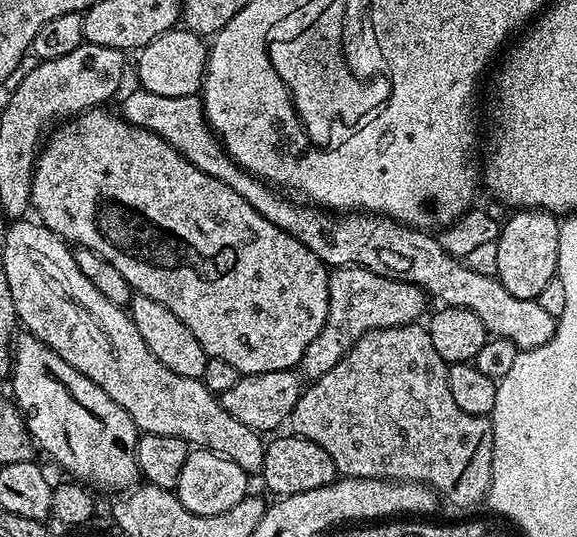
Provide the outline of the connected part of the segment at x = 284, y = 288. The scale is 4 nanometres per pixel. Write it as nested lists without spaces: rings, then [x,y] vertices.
[[[92,108],[84,110],[81,114],[76,114],[56,125],[54,129],[46,135],[42,143],[39,156],[35,159],[35,171],[31,181],[31,204],[30,209],[35,210],[34,217],[45,228],[49,228],[58,238],[75,248],[82,248],[89,252],[97,252],[97,256],[105,256],[125,280],[129,280],[132,291],[141,296],[149,296],[149,300],[157,300],[157,304],[165,304],[193,336],[197,336],[197,344],[207,353],[208,358],[226,360],[228,364],[233,364],[240,375],[260,374],[261,372],[277,372],[278,370],[290,370],[298,367],[299,361],[305,356],[305,348],[317,340],[317,332],[325,324],[325,316],[329,312],[329,280],[331,279],[329,268],[301,240],[289,236],[277,224],[269,224],[261,212],[256,212],[252,206],[229,184],[221,184],[221,180],[213,180],[213,176],[201,172],[177,148],[173,148],[161,136],[149,132],[140,126],[129,124],[118,113],[115,114],[111,108]]]

